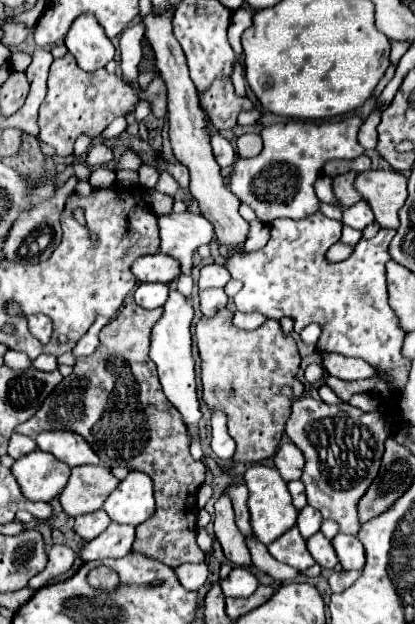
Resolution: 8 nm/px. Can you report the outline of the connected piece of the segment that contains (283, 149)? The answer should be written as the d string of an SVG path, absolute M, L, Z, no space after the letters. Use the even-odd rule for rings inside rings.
M348 116L340 122L288 122L264 128L264 150L256 158L240 158L234 164L230 190L248 204L256 216L270 224L276 218L302 220L320 210L314 182L322 176L324 164L330 160L354 160L364 154L358 142L362 120Z

